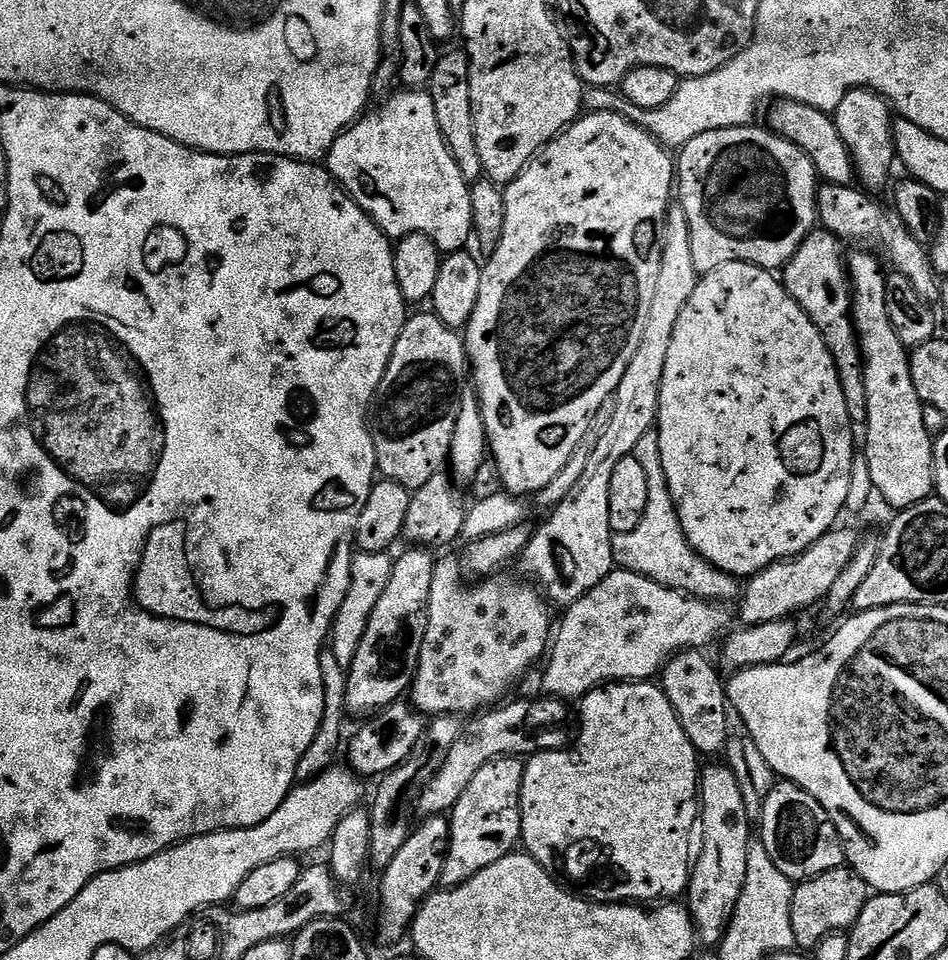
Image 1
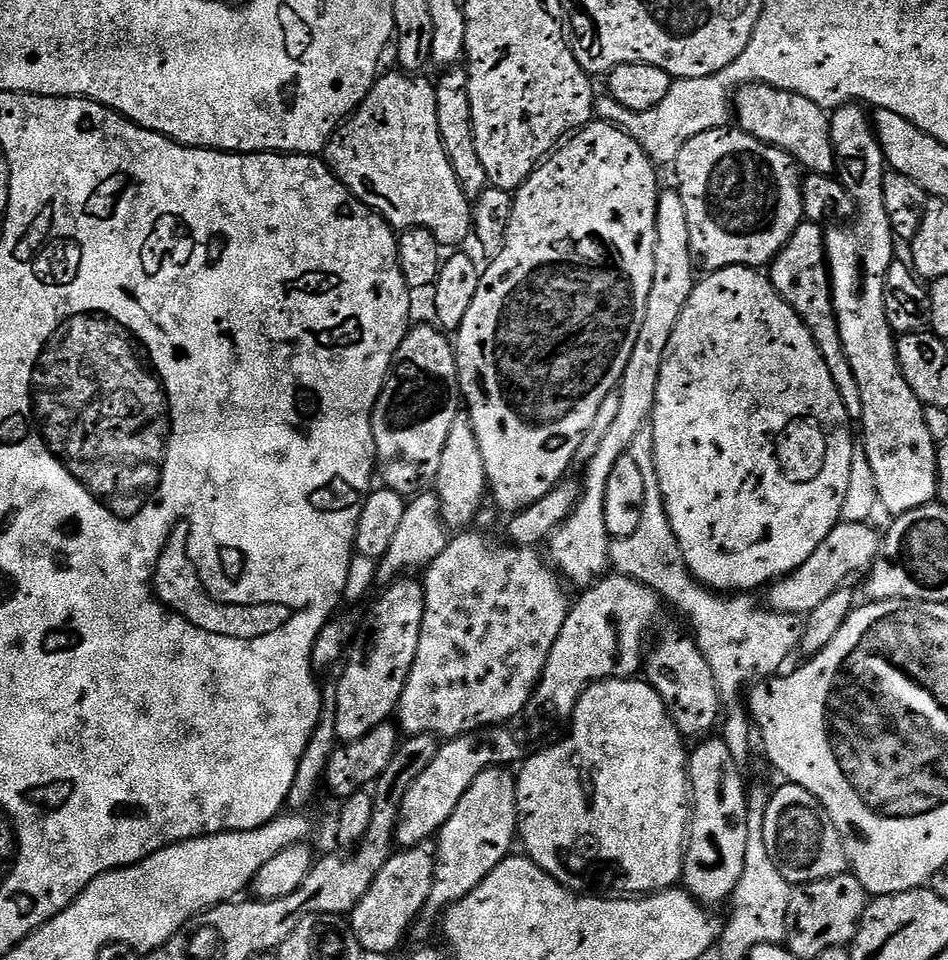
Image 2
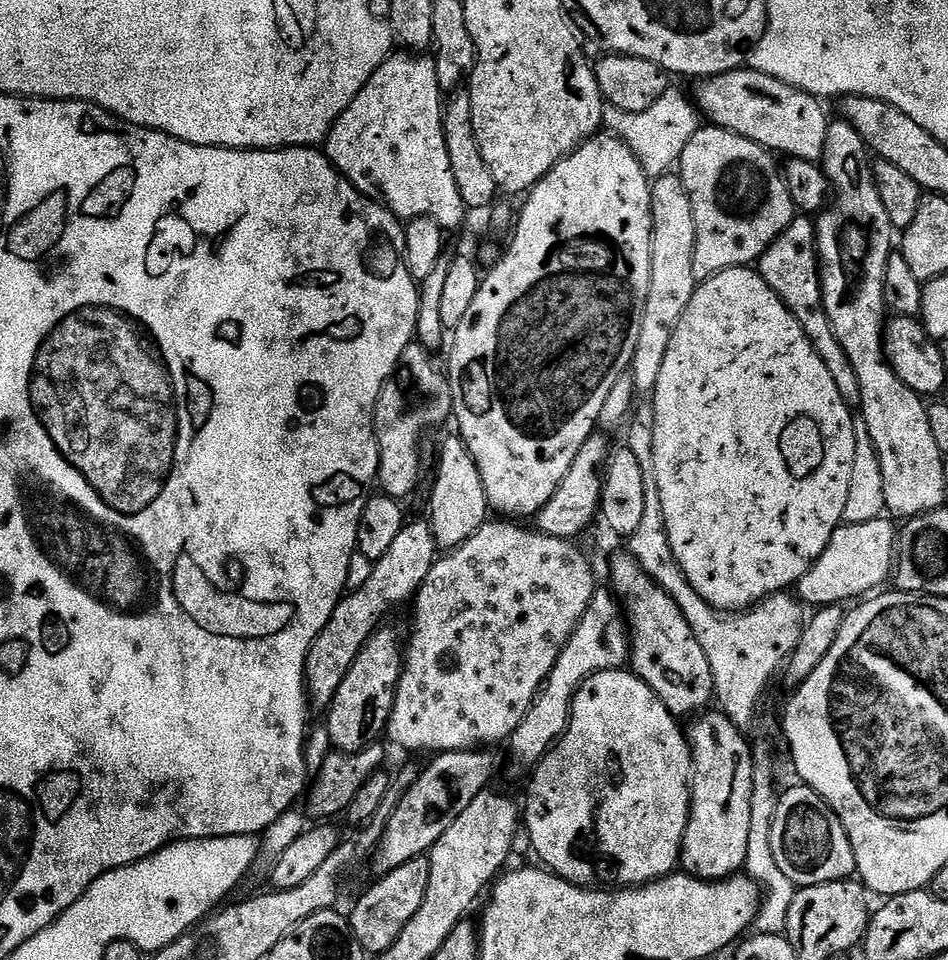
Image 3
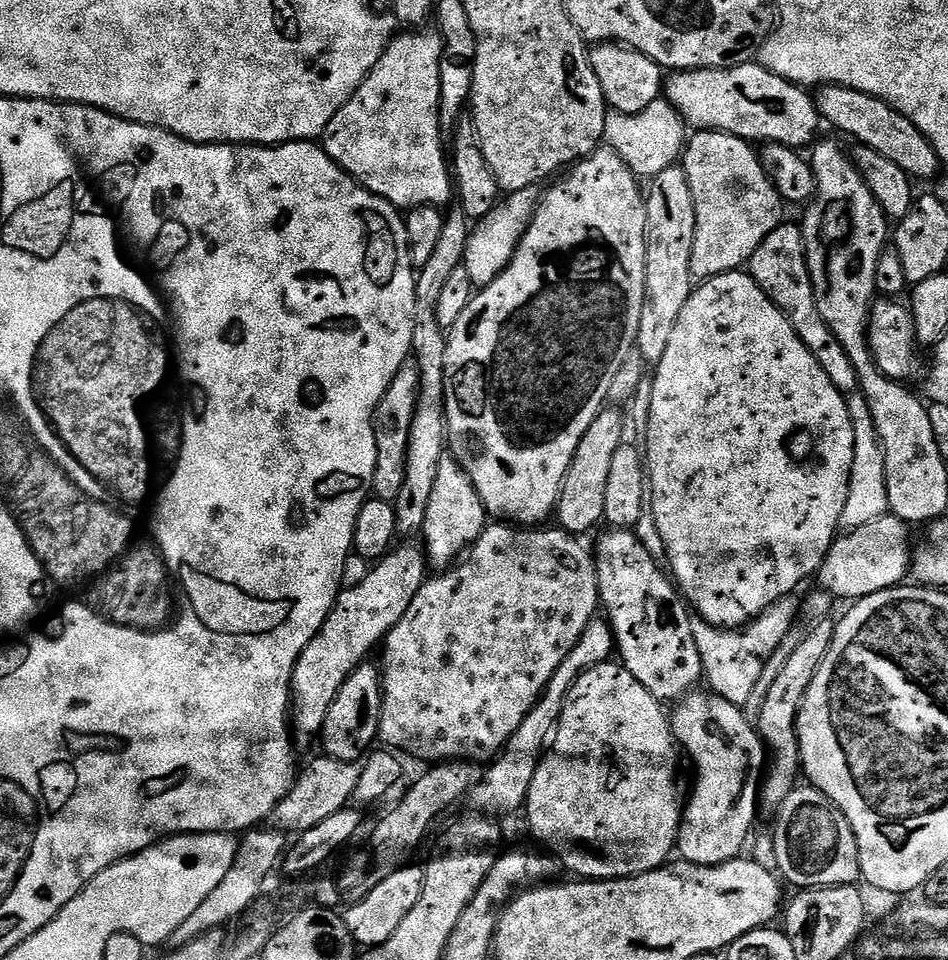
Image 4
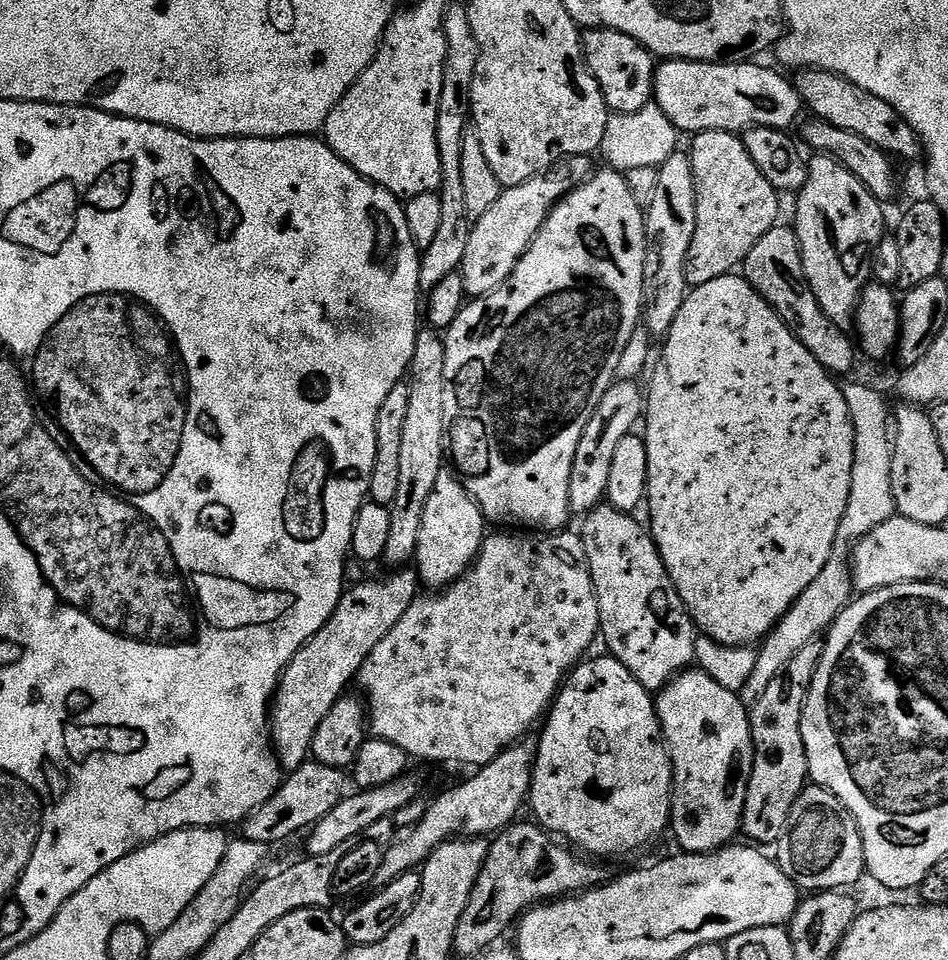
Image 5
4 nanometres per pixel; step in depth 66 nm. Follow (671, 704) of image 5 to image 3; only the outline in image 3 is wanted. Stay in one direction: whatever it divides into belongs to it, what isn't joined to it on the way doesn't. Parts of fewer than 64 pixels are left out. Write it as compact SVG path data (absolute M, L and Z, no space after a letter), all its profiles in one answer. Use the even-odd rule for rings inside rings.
M719 710L705 711L692 722L692 729L686 732L692 749L692 810L680 847L680 864L683 871L699 880L724 880L745 867L753 750L748 736Z

